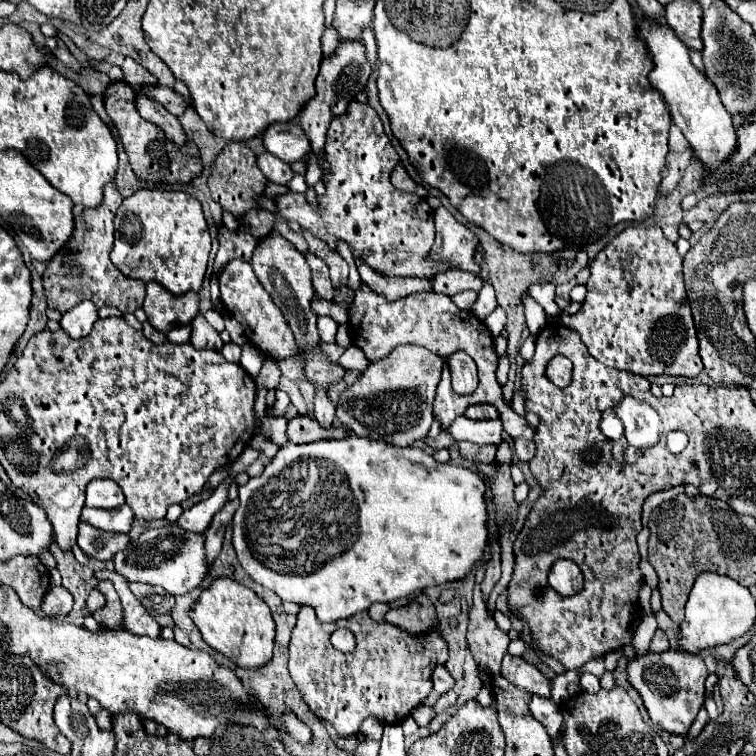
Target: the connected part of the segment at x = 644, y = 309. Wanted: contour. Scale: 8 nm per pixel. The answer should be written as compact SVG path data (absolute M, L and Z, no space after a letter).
M659 226L625 228L595 256L595 260L589 264L589 270L591 276L587 282L587 298L581 310L573 316L559 318L559 322L581 336L593 358L597 358L607 368L627 370L645 378L655 374L693 378L703 370L697 332L683 284L681 256L677 252L677 246L663 236Z

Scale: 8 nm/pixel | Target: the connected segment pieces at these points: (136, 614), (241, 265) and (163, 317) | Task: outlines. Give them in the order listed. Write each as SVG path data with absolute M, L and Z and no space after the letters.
M101 570L97 572L97 578L99 580L105 580L109 578L115 586L115 590L119 592L119 598L121 598L121 604L123 604L123 610L125 610L125 618L123 618L123 624L125 624L125 630L129 630L131 634L143 634L143 636L151 636L151 638L159 638L159 632L161 632L161 626L149 616L149 612L141 606L141 602L135 598L135 594L129 590L129 584L123 576L115 574L115 572L107 572L107 570Z
M231 260L227 264L227 268L223 270L223 274L219 276L219 286L221 286L221 300L227 308L227 312L243 324L245 336L249 338L251 344L261 348L273 360L283 360L283 358L289 358L289 356L297 356L295 338L293 338L281 310L273 304L271 296L263 290L263 286L259 284L259 280L257 280L249 262Z
M149 282L143 310L155 330L171 332L175 326L189 324L199 314L199 296L195 292L175 296L157 282Z

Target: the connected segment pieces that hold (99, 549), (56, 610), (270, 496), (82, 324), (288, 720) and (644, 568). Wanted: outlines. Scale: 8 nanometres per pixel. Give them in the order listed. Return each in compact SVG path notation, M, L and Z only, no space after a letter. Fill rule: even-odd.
M79 522L77 544L87 556L93 556L97 560L111 560L119 550L125 550L129 542L131 538L127 534L103 532L87 522Z
M51 586L41 602L41 610L47 618L67 616L73 608L73 596L63 586Z
M347 436L341 440L319 440L309 444L287 442L281 446L279 454L263 468L261 476L249 478L247 484L239 486L239 508L233 516L233 548L237 552L239 564L243 570L261 586L273 590L281 600L295 602L299 606L311 606L321 622L335 622L341 618L351 618L357 612L367 610L375 602L393 602L415 590L429 586L441 586L445 582L463 580L473 564L483 556L487 546L487 504L485 504L485 480L463 466L441 464L433 456L425 454L413 446L393 446L383 440L371 440L361 436ZM301 468L307 468L307 474L299 474Z
M81 302L73 306L69 312L63 314L61 318L61 328L71 336L71 338L83 338L91 332L95 320L97 320L97 308L93 302Z
M285 706L285 712L283 712L283 728L301 744L309 744L313 740L313 732L307 724L303 724L289 706Z
M641 560L641 574L643 574L645 584L649 584L651 588L657 588L657 572L647 560Z

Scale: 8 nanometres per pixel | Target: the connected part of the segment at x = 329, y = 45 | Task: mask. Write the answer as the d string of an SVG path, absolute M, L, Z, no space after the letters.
M325 26L323 32L323 54L331 54L331 50L335 50L339 42L339 32L333 26Z

